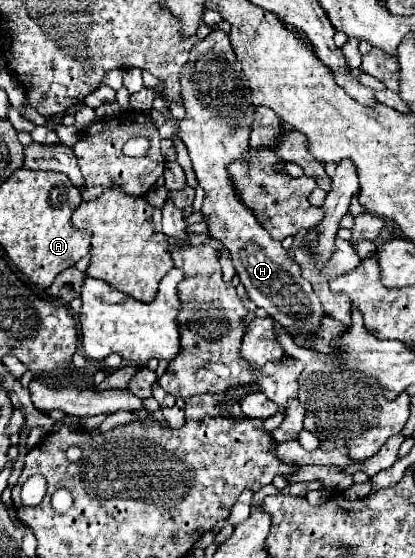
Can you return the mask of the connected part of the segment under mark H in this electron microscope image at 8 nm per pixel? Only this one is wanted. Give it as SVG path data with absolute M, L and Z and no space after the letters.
M211 30L207 38L191 48L187 64L179 74L185 118L179 122L179 136L185 142L195 176L205 190L203 214L207 216L209 234L223 242L231 252L233 266L245 286L249 298L271 314L295 340L305 346L305 338L313 334L323 318L321 300L317 300L311 284L301 278L299 264L289 256L281 242L273 240L267 230L255 220L253 212L237 200L227 174L227 164L241 160L249 148L249 132L253 122L253 104L249 100L247 78L237 64L229 36L221 30Z

